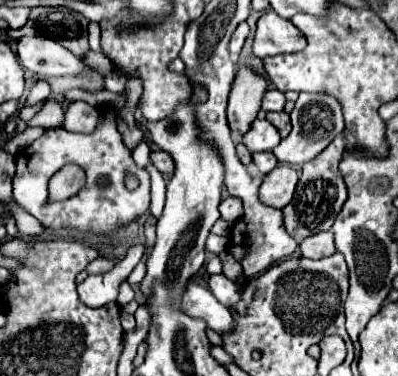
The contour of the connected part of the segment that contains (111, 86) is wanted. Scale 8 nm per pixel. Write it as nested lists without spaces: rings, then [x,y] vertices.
[[[109,73],[105,77],[105,87],[113,93],[123,93],[125,91],[125,83],[127,83],[127,77],[119,75],[119,73]]]

